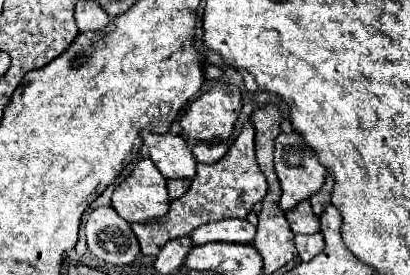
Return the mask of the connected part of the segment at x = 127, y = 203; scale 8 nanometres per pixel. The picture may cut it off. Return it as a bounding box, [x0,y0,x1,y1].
[113,158,169,222]

